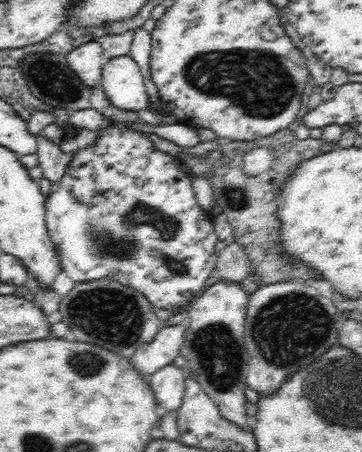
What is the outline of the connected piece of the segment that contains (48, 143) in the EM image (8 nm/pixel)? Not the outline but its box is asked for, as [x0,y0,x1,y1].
[37,129,71,182]

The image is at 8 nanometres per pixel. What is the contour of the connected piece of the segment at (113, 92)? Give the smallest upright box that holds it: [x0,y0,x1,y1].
[100,53,148,111]

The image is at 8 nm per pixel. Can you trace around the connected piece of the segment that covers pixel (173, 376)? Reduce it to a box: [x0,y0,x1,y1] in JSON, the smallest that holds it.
[152,364,188,409]

